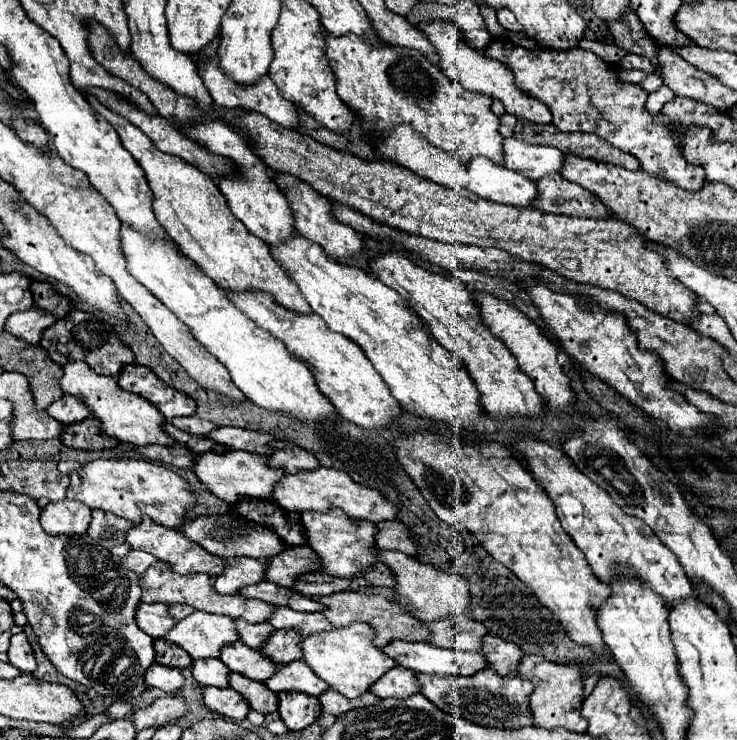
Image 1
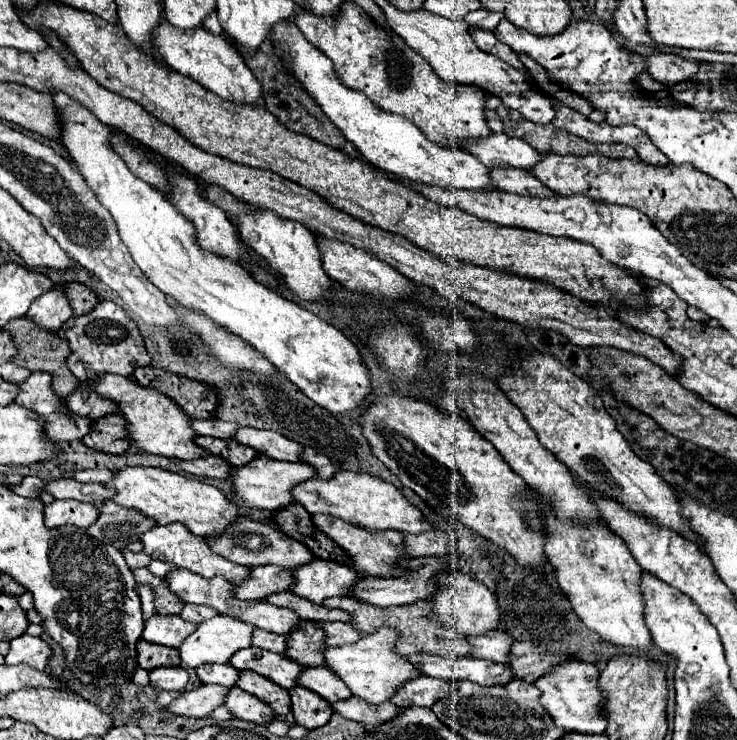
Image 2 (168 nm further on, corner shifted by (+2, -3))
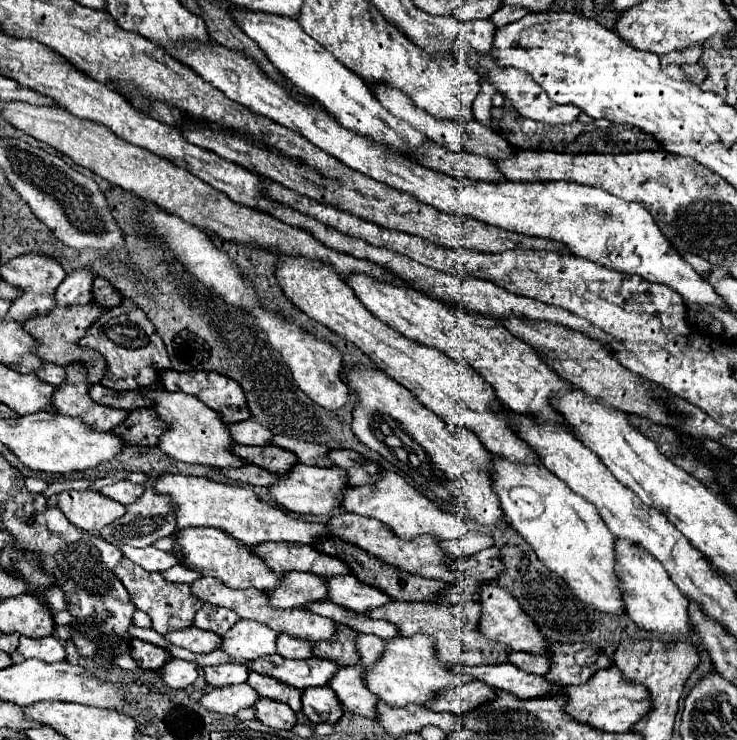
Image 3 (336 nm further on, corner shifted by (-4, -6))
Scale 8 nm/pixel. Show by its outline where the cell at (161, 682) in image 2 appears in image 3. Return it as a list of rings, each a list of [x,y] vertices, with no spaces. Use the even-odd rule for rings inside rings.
[[[171,659],[161,667],[163,681],[173,689],[185,689],[197,679],[197,665],[183,659]]]

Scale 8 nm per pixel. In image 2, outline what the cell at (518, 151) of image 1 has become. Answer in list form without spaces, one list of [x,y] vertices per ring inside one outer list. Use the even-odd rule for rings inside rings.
[[[491,134],[485,140],[467,142],[467,152],[477,156],[487,168],[521,168],[529,170],[541,160],[541,152],[521,138],[507,134]]]

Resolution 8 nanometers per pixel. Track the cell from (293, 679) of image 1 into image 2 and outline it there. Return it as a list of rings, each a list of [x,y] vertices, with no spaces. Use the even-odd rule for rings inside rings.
[[[317,666],[317,668],[303,668],[301,674],[297,676],[297,684],[319,694],[323,700],[327,702],[337,702],[337,700],[345,700],[351,696],[349,688],[325,666]]]

